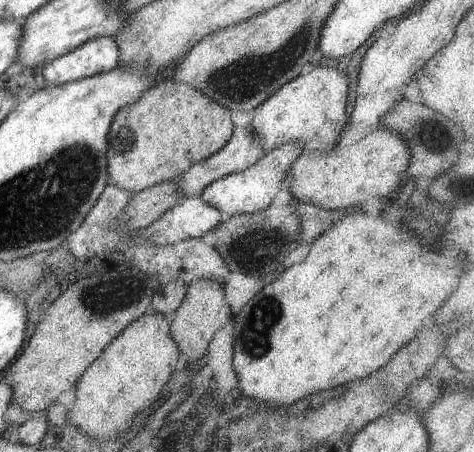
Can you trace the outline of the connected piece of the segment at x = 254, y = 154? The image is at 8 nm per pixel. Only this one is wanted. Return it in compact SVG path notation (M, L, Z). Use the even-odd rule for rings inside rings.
M251 125L234 126L232 135L223 148L219 148L205 160L191 164L191 168L181 173L181 192L187 197L198 196L207 184L220 176L239 172L253 164L265 154L260 148L260 142Z

